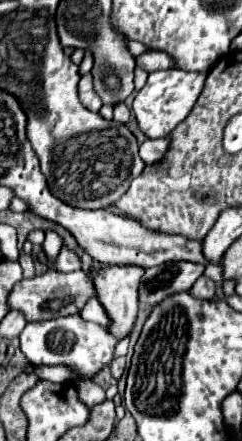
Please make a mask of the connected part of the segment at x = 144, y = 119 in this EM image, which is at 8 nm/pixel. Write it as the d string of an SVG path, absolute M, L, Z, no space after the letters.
M179 69L149 73L145 87L137 93L137 97L133 101L133 113L139 121L141 131L151 139L167 137L171 133L171 129L175 129L175 125L181 123L193 109L199 93L203 89L205 77L207 77L207 73L181 73Z

